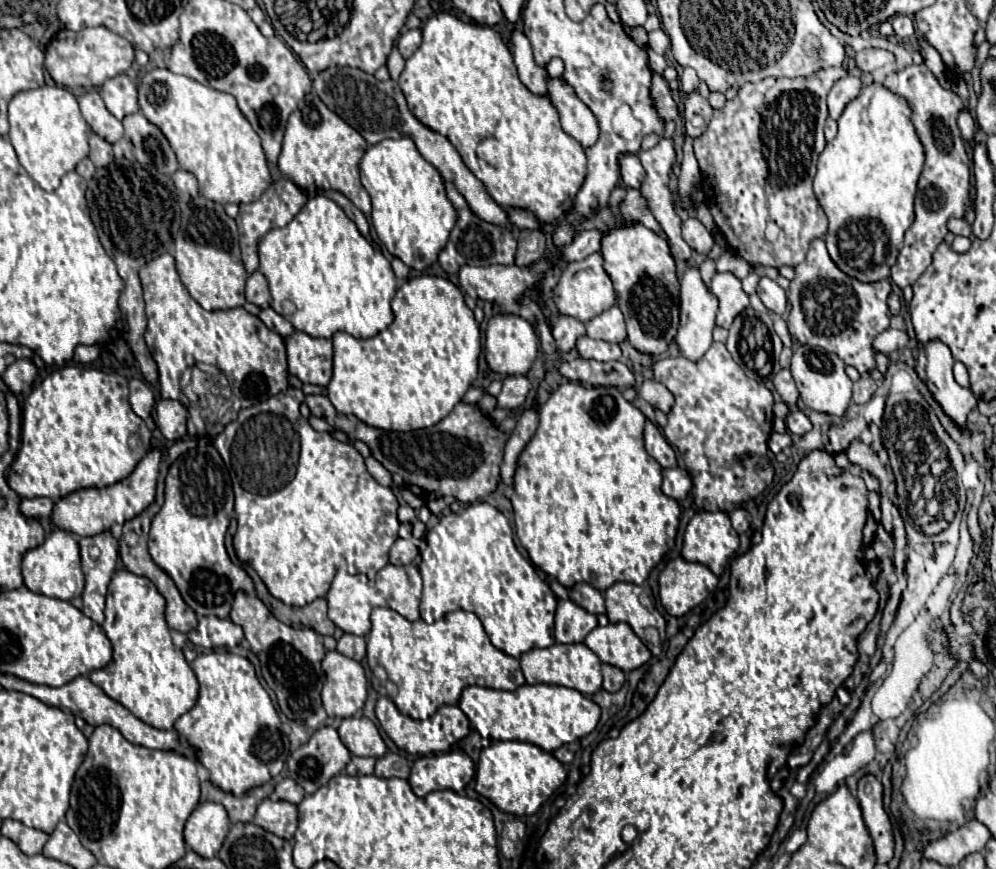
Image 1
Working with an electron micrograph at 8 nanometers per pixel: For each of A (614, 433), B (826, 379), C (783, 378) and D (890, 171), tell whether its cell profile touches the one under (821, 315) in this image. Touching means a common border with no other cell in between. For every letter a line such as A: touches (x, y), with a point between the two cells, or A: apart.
A: apart
B: touches (825, 350)
C: apart
D: touches (845, 272)

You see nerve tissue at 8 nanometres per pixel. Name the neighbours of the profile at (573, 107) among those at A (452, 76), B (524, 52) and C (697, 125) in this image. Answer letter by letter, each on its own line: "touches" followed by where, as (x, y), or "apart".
A: touches (561, 125)
B: touches (547, 85)
C: apart

